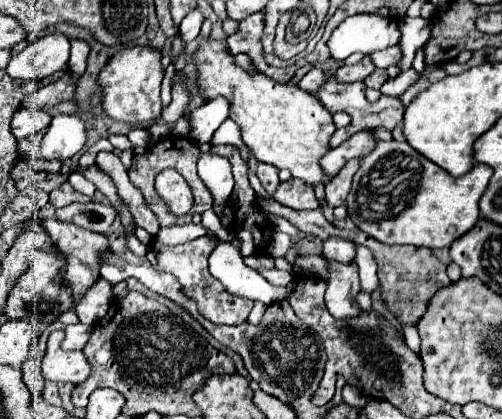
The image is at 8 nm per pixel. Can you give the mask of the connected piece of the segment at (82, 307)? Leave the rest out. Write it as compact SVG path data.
M98 279L86 293L84 297L78 301L78 305L74 307L76 315L80 317L82 323L86 325L94 325L96 321L100 321L112 303L112 285L104 279Z

